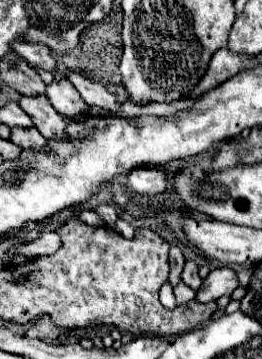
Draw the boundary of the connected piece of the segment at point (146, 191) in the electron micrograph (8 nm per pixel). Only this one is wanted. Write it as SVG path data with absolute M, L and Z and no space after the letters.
M138 167L128 175L128 187L132 189L132 193L138 193L138 195L154 197L158 193L164 193L166 183L168 181L164 171L154 167Z

